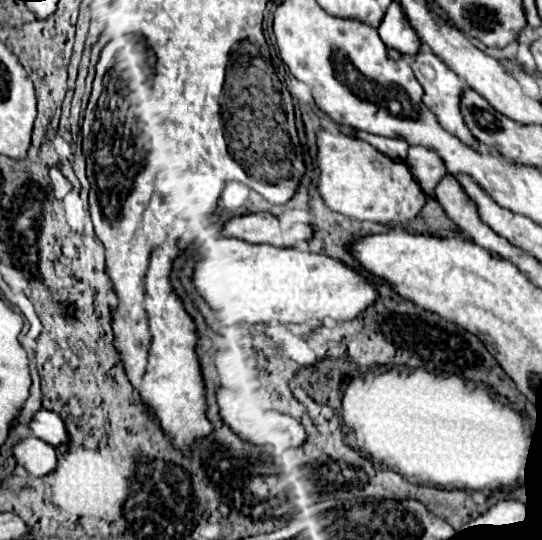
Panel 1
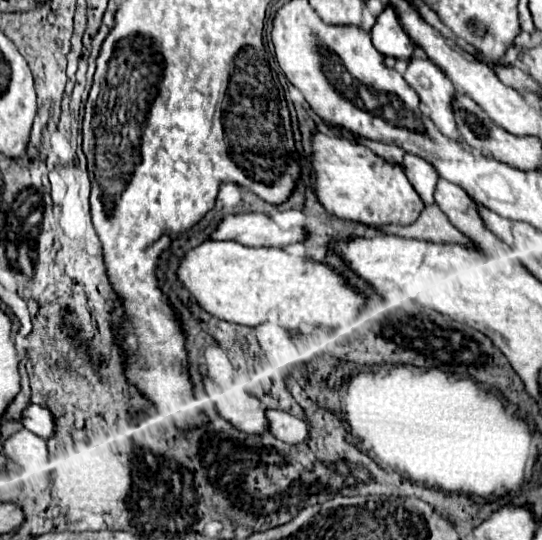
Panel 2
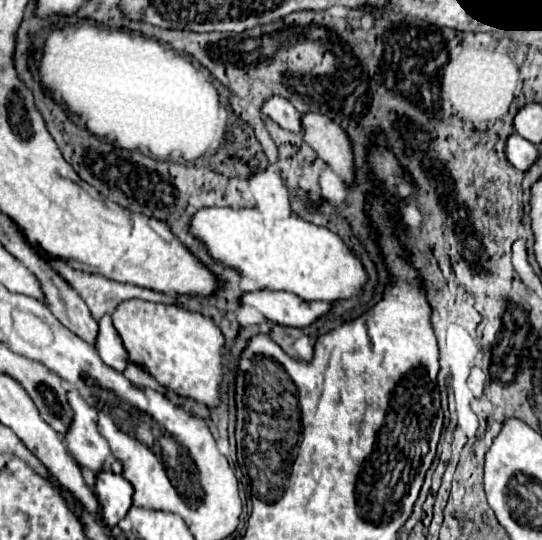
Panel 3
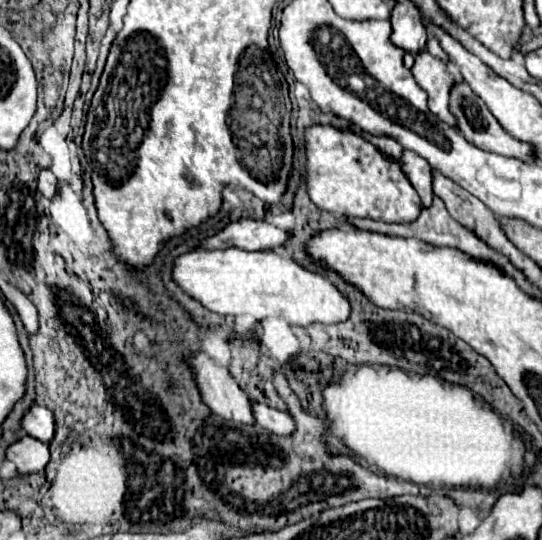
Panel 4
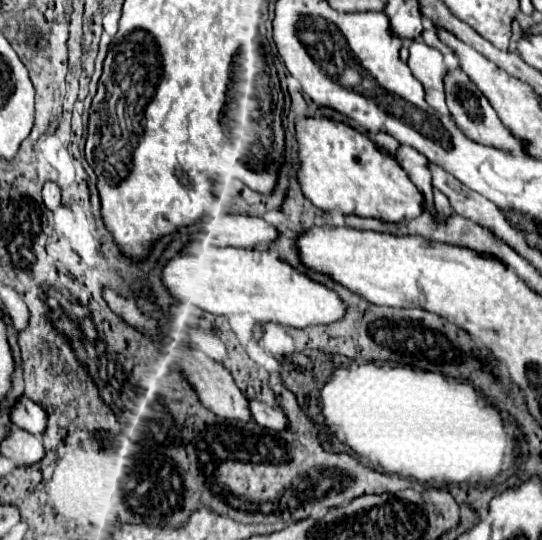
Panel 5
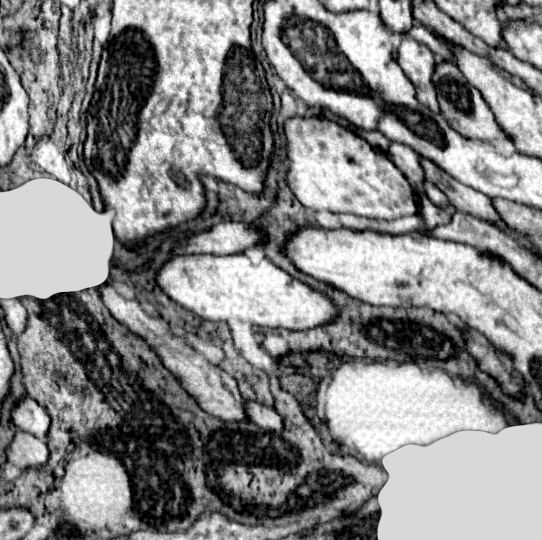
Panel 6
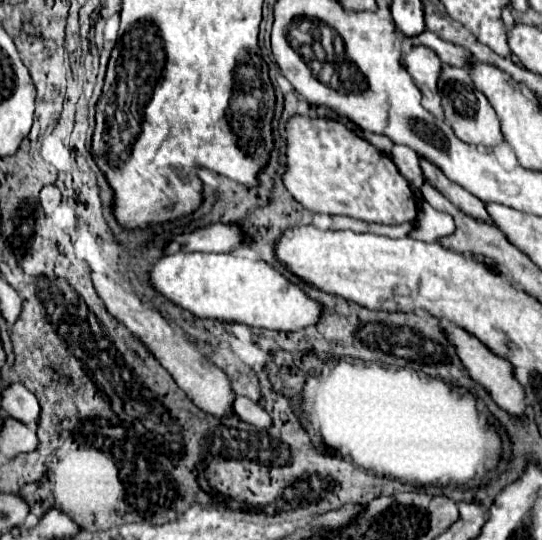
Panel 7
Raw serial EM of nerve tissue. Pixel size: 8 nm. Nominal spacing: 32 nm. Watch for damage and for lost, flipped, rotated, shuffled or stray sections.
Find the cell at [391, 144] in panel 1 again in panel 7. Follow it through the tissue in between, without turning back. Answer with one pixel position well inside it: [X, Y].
[383, 143]

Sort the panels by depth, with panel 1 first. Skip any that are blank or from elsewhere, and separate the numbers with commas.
1, 2, 3, 4, 5, 6, 7

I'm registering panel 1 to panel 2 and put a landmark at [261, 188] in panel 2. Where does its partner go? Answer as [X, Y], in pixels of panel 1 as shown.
[261, 187]

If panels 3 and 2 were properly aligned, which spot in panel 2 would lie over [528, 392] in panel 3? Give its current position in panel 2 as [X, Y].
[3, 186]

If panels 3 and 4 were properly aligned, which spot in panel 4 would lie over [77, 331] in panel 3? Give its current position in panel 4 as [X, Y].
[454, 186]

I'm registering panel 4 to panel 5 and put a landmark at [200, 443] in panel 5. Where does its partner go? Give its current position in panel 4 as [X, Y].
[198, 443]

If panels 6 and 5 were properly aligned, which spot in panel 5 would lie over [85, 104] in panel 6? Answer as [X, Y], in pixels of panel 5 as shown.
[91, 101]

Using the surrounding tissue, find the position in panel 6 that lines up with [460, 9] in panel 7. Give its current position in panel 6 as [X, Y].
[449, 2]

